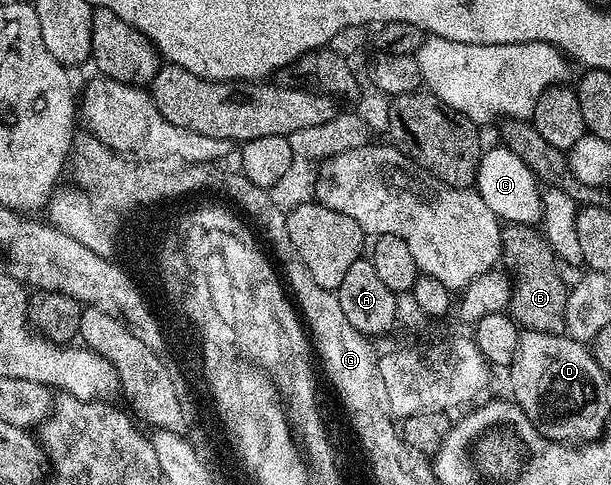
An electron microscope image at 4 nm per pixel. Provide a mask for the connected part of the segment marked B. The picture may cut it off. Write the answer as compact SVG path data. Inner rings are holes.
M513 223L502 228L503 254L501 263L513 276L511 306L509 314L520 328L537 333L562 335L567 330L565 305L567 304L568 284L563 284L559 276L560 264L555 251L538 226L526 223Z

